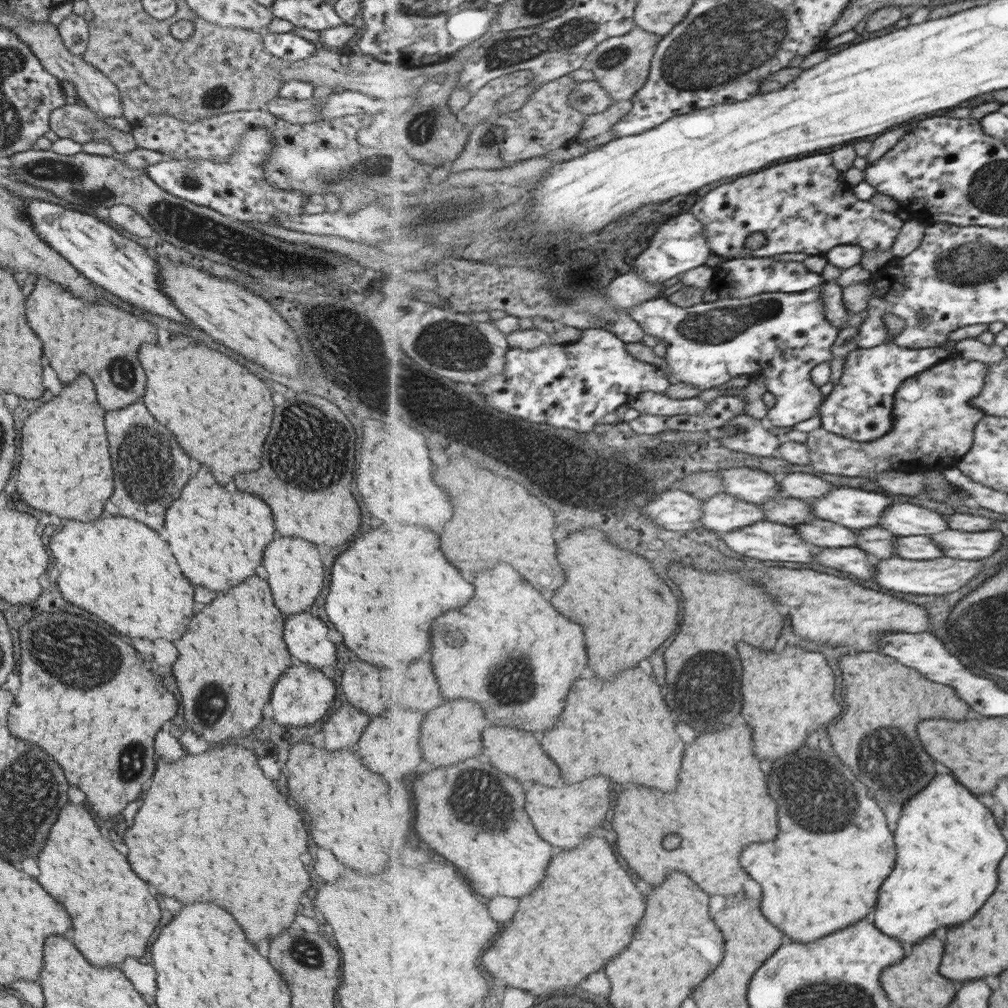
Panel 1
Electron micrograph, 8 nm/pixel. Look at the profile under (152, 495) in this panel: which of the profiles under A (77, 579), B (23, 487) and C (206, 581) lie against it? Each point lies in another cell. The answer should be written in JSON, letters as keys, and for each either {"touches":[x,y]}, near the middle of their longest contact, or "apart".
{"A":{"touches":[136,521]},"B":{"touches":[109,459]},"C":{"touches":[169,505]}}

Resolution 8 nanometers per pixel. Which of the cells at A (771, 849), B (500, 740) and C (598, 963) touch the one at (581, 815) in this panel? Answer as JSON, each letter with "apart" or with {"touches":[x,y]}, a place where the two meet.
{"A":"apart","B":{"touches":[546,785]},"C":{"touches":[579,845]}}

